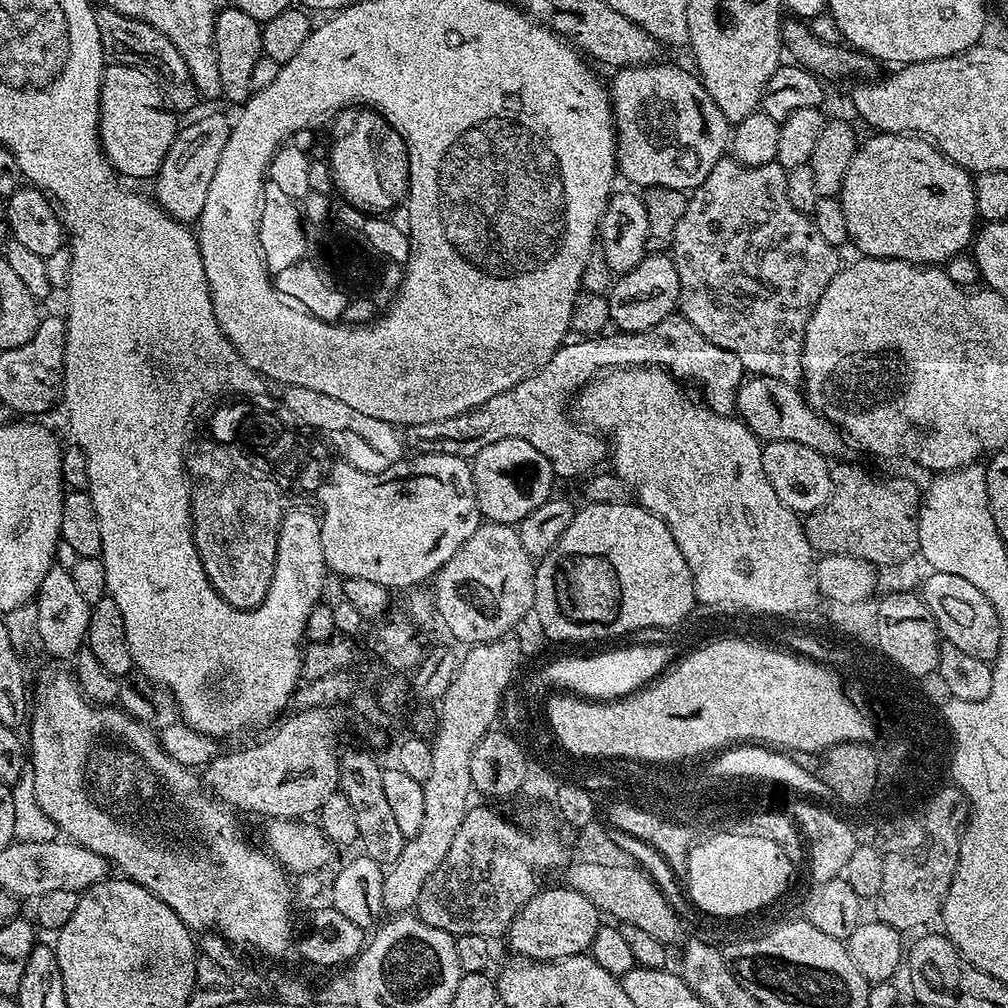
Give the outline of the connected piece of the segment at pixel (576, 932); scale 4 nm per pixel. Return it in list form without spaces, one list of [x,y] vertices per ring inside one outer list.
[[[567,886],[538,891],[514,918],[506,933],[506,941],[517,957],[543,962],[579,956],[591,949],[594,934],[600,929],[602,913],[578,890]]]

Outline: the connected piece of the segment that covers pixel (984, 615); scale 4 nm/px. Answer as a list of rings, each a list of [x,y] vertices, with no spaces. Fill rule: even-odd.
[[[929,571],[924,580],[922,595],[930,614],[934,614],[936,628],[947,643],[958,646],[958,650],[966,650],[966,654],[974,654],[974,658],[995,661],[1000,649],[1000,619],[990,606],[986,594],[966,582],[958,574]]]

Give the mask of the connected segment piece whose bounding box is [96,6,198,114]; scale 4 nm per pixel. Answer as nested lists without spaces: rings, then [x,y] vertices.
[[[103,6],[96,8],[96,21],[98,22],[98,38],[102,42],[105,53],[115,63],[134,66],[146,73],[154,82],[154,86],[158,86],[164,103],[173,112],[183,114],[195,106],[196,100],[198,101],[198,93],[190,70],[186,66],[182,54],[178,54],[174,42],[170,42],[170,38],[166,38],[166,34],[162,34],[146,22],[123,16],[112,8]]]

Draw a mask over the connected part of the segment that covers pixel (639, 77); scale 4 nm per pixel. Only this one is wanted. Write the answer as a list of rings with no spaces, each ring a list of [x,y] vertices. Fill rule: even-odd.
[[[653,62],[651,64],[634,64],[626,68],[621,68],[615,73],[612,84],[610,80],[610,99],[612,102],[612,119],[616,125],[616,167],[621,177],[625,176],[632,184],[641,184],[641,189],[650,188],[678,188],[681,190],[691,190],[697,188],[702,182],[706,182],[706,174],[714,170],[714,166],[725,155],[726,149],[730,144],[730,125],[728,120],[714,106],[714,98],[706,94],[703,84],[700,82],[699,75],[687,72],[684,68],[679,68],[676,64],[660,64]]]

